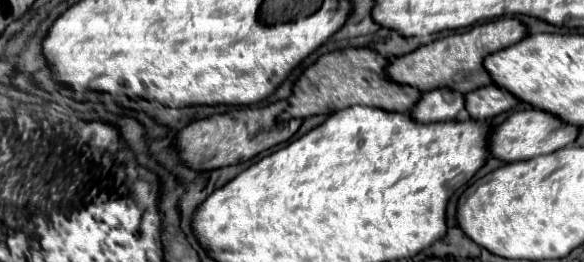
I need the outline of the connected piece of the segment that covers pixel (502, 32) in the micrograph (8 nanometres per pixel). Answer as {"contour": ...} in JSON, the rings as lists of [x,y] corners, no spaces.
{"contour":[[[503,17],[503,19],[495,19],[489,23],[481,23],[471,27],[469,31],[463,33],[455,33],[443,39],[437,39],[429,45],[423,45],[407,55],[395,57],[389,63],[389,77],[393,81],[405,83],[405,85],[415,85],[421,91],[429,91],[429,89],[437,89],[437,87],[451,87],[457,89],[461,93],[469,93],[473,89],[479,89],[483,85],[491,83],[491,73],[485,69],[483,61],[487,55],[505,49],[509,45],[515,45],[517,41],[521,41],[527,35],[527,25],[521,23],[515,17]]]}

